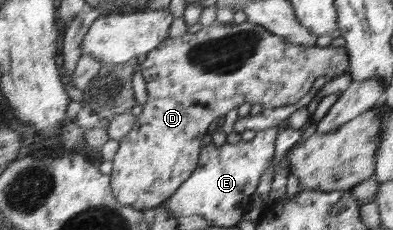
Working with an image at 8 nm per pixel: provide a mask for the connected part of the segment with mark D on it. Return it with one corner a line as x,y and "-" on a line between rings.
249,21
242,24
216,22
198,34
170,37
142,60
140,69
147,82
148,101
134,130
121,141
111,175
113,190
120,202
151,214
163,202
170,200
199,168
200,154
205,147
204,136
211,133
208,132
210,126
220,116
226,116
236,108
243,110
247,102
261,104
266,109
294,104
308,94
316,78
325,76
328,81
348,72
350,53
345,47
332,45
302,46

